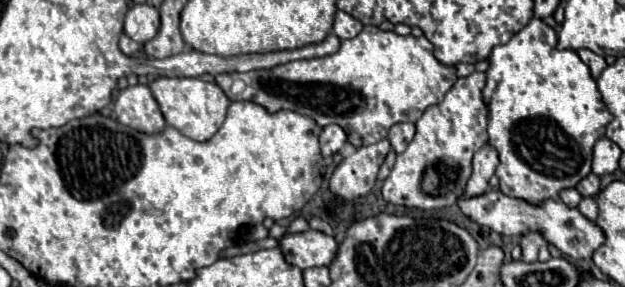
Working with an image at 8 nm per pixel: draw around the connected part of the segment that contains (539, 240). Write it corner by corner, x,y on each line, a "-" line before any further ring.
529,232
525,236
521,236
521,250
523,250
523,262
535,262
537,260
537,252
539,252
539,246
543,244
543,236
541,234
535,234
535,232

